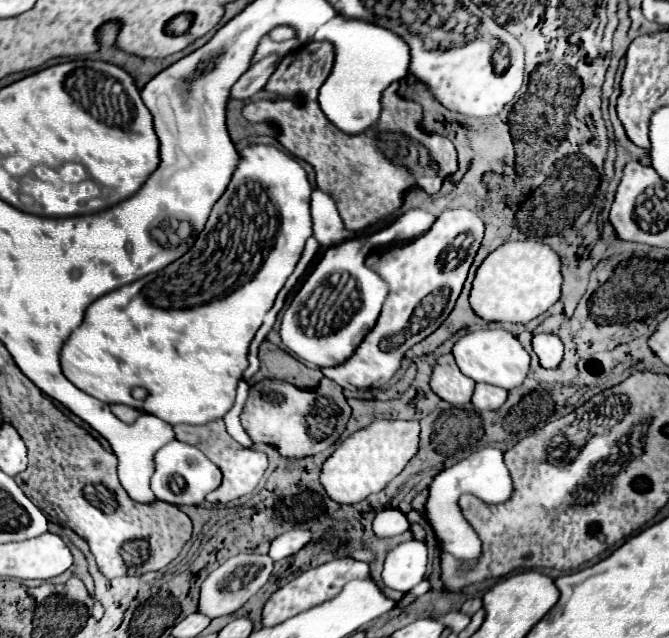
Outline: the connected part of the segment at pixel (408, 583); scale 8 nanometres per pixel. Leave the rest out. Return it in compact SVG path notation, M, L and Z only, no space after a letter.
M410 539L386 553L382 579L388 587L406 593L416 583L424 581L424 573L426 573L426 547L422 541Z

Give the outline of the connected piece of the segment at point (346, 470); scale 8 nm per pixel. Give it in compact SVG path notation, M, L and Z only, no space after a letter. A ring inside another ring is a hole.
M374 421L356 431L324 461L320 485L340 505L364 501L368 495L382 491L416 455L418 451L418 421Z

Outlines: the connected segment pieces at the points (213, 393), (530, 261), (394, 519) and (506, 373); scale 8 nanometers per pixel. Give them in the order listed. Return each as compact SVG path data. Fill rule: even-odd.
M270 145L246 147L240 153L240 163L236 167L236 173L234 173L228 189L224 191L224 195L212 207L212 213L210 213L204 229L198 233L192 249L188 253L184 253L180 259L166 265L164 269L160 269L156 273L150 273L150 275L138 279L136 283L128 283L128 285L96 299L86 309L86 315L84 315L86 319L82 321L82 325L78 329L72 331L70 339L66 339L66 343L60 351L60 367L62 367L64 377L68 377L68 381L72 381L84 393L96 397L96 399L100 399L108 405L122 403L122 405L146 411L150 415L156 415L156 417L160 417L162 421L166 421L170 425L180 425L180 423L184 423L184 425L206 425L208 421L222 419L232 409L234 397L236 397L236 385L242 379L244 369L248 367L248 359L246 359L248 357L248 345L254 339L254 333L258 331L258 327L262 325L264 315L274 305L274 299L276 299L278 291L282 289L284 281L294 271L294 265L298 263L298 259L302 255L306 239L312 235L310 193L312 193L312 187L306 179L306 171L302 169L302 165L292 155L286 155L286 153L282 153L282 151L278 151L276 147L270 147ZM134 387L144 387L148 391L148 397L144 401L136 401L132 397Z
M510 241L492 251L476 271L470 307L484 321L500 323L528 323L546 313L560 299L560 259L542 243L536 241Z
M392 507L380 511L374 517L374 521L372 521L372 531L380 539L388 539L392 535L400 535L400 533L404 533L408 529L410 529L410 525L408 525L406 515L400 513L398 509L392 509Z
M482 329L482 331L468 333L454 343L452 355L456 355L458 369L464 371L466 377L472 377L472 381L496 385L508 391L522 385L530 365L528 351L524 351L518 339L504 329Z

